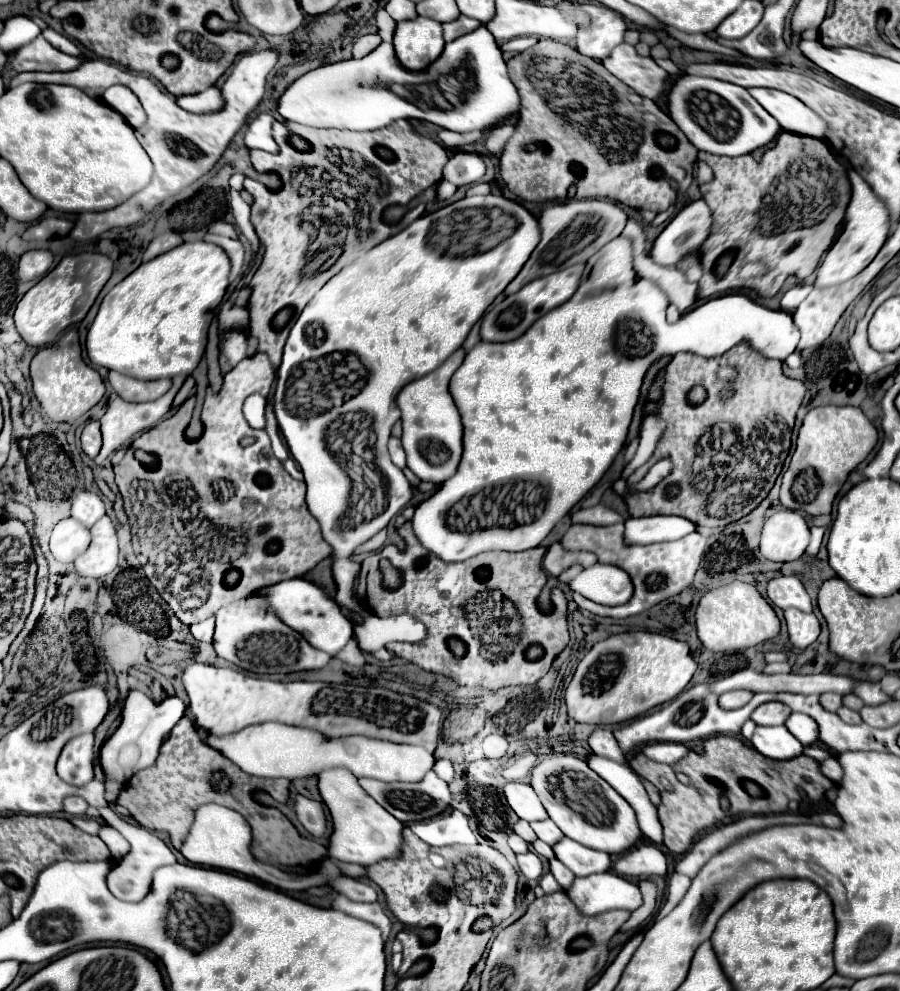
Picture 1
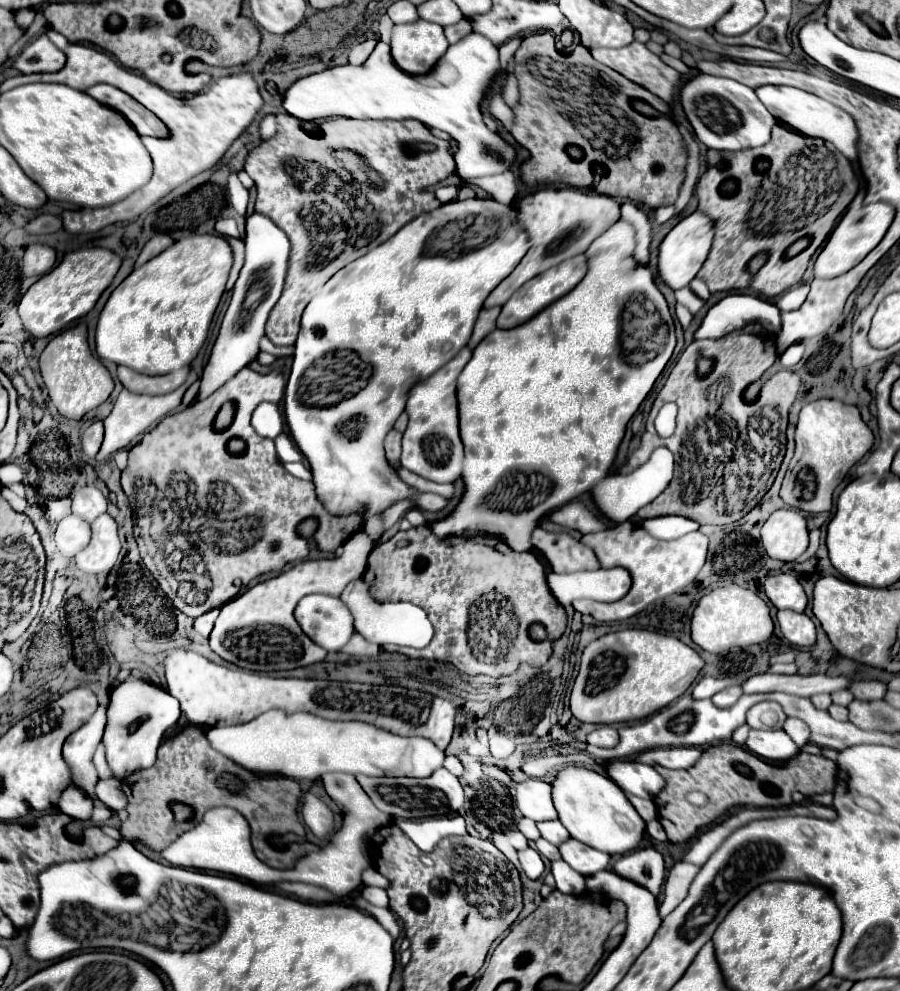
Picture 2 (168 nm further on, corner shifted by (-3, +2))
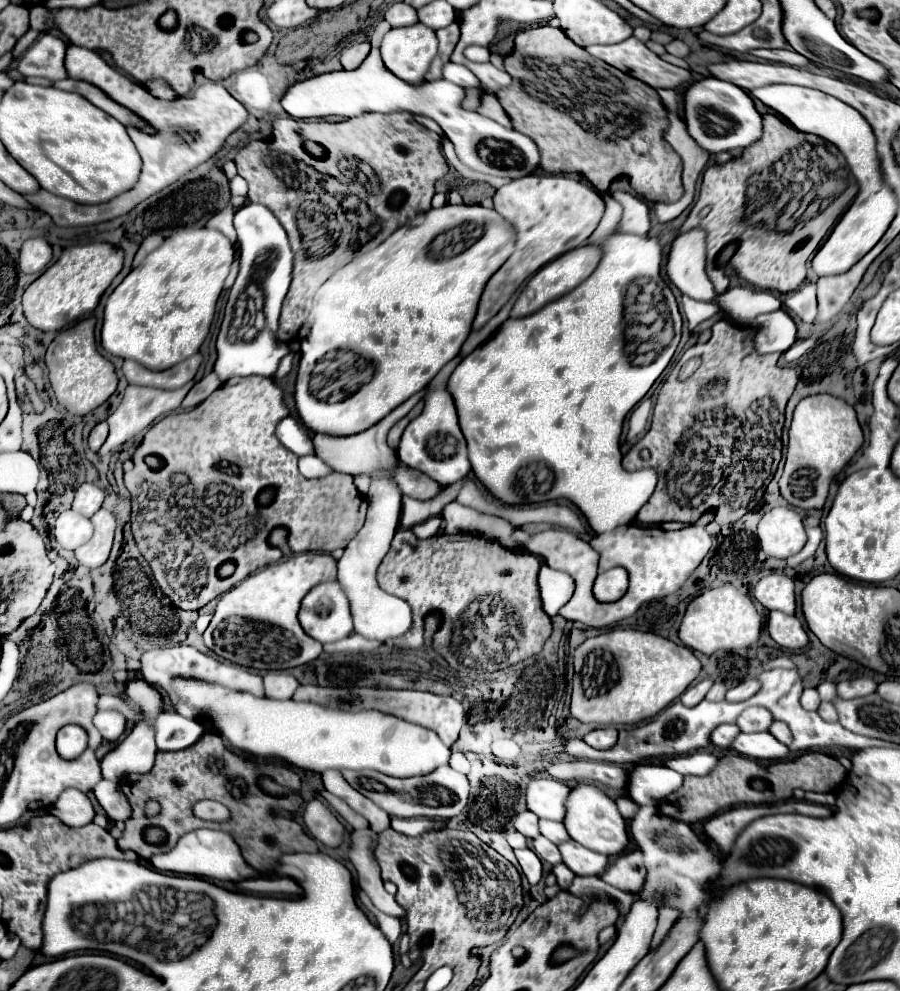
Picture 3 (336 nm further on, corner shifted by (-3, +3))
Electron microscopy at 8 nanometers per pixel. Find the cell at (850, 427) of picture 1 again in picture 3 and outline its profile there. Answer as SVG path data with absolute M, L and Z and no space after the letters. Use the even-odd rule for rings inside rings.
M811 395L799 401L789 429L789 449L779 489L789 505L823 509L831 481L841 473L863 445L863 431L855 409L833 395Z

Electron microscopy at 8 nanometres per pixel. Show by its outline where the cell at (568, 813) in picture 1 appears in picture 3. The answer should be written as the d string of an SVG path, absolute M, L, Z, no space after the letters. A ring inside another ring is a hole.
M577 783L571 789L571 793L565 801L563 825L567 827L567 833L571 835L571 839L575 839L583 847L603 853L603 855L617 855L629 843L627 825L625 825L623 815L617 809L617 803L593 783Z

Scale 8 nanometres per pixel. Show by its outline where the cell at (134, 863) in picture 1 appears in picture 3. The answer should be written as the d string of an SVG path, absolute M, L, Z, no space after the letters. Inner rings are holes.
M65 725L57 733L57 753L63 759L77 759L87 749L87 731L79 725Z

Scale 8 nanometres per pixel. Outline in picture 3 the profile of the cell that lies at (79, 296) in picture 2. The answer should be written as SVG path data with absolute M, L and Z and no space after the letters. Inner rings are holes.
M87 243L87 245L71 245L63 249L57 263L53 263L37 281L33 281L25 293L23 293L23 313L31 327L39 331L59 331L71 323L77 323L79 319L91 315L103 295L103 291L111 285L115 275L123 267L123 251L109 243Z

